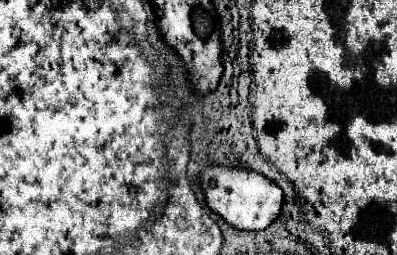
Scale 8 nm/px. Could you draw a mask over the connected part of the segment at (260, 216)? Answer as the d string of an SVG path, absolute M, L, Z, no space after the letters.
M209 166L201 174L201 182L203 182L203 192L207 196L209 208L217 212L227 224L233 224L239 230L263 230L281 212L281 206L283 206L281 188L257 172Z

